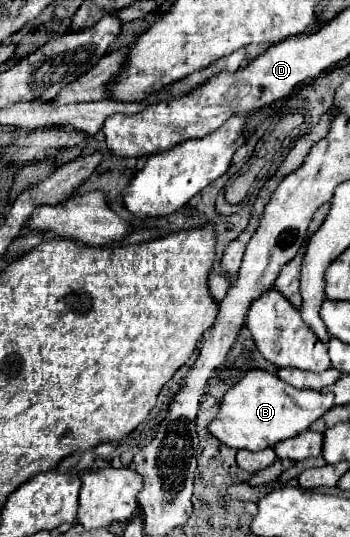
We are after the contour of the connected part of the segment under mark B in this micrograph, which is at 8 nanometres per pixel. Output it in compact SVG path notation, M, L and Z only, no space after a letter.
M251 369L237 385L233 385L219 405L217 417L209 423L209 431L215 439L233 449L261 451L273 447L279 441L295 437L309 429L309 425L325 415L333 407L331 393L295 389L263 369Z

